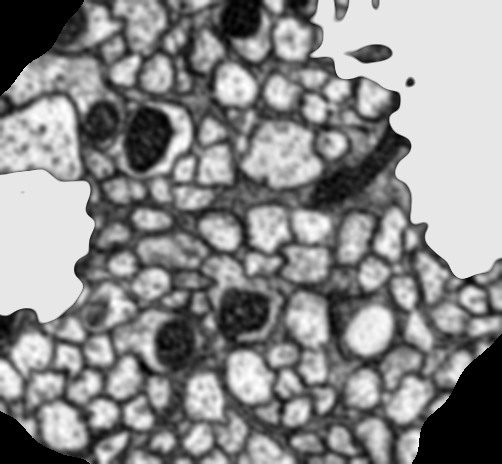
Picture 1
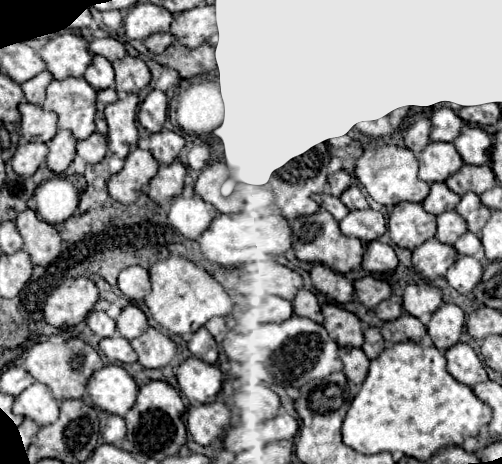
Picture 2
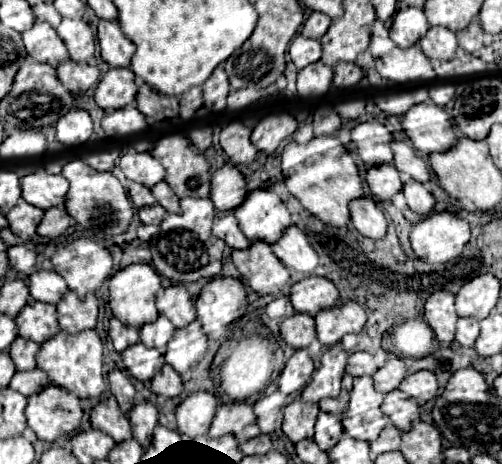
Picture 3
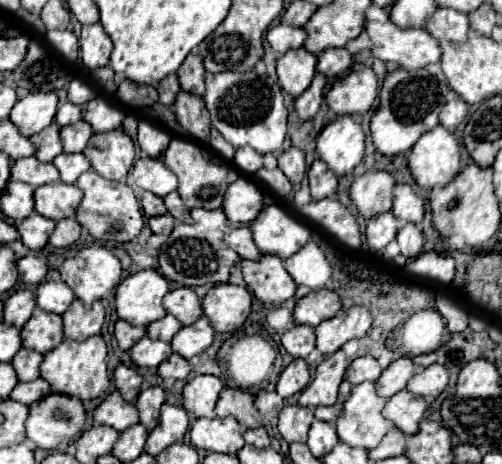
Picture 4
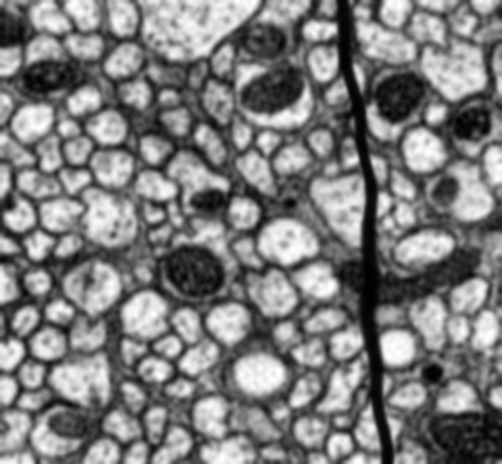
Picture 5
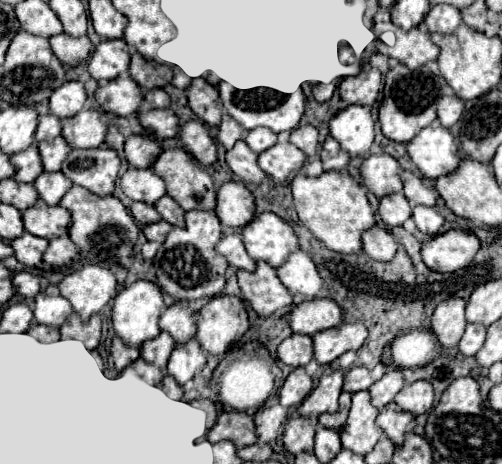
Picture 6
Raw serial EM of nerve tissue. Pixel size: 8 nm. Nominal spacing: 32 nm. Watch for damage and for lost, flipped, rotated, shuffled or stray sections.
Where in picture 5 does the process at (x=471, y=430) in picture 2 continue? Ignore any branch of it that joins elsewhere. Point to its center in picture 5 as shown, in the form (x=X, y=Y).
(x=190, y=5)

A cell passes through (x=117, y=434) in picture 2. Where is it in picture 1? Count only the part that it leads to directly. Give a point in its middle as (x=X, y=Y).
(x=273, y=0)

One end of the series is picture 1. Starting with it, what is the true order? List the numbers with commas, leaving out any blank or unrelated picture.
1, 6, 3, 4, 2, 5

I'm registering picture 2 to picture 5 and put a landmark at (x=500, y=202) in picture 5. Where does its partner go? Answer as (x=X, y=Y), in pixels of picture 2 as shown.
(x=23, y=371)

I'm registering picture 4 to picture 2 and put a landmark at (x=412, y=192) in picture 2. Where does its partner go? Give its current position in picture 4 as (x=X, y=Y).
(x=95, y=183)

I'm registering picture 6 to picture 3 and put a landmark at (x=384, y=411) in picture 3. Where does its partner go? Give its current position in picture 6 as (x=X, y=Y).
(x=379, y=425)

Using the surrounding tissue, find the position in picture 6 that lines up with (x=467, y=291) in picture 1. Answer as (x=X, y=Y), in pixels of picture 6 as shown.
(x=330, y=435)

